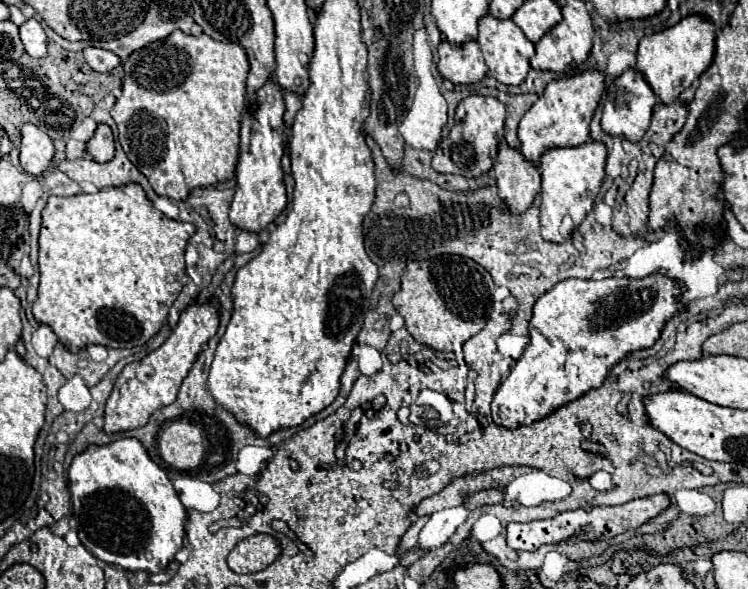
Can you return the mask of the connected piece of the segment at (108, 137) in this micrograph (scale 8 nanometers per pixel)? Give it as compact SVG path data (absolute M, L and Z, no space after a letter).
M100 124L94 138L88 142L88 152L96 162L108 162L114 158L116 148L114 148L114 134L108 124Z

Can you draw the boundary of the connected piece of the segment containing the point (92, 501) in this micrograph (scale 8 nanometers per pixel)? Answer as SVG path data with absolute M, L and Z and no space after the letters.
M118 438L110 444L90 444L84 452L76 454L68 470L68 486L72 494L72 520L78 530L80 542L102 562L120 566L130 572L162 572L174 554L184 546L186 508L180 502L168 474L148 456L138 438Z

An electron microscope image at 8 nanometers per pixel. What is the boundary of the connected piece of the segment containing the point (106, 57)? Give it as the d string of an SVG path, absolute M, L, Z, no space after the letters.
M84 48L84 58L88 62L90 68L94 68L96 72L110 72L112 68L116 68L118 64L122 64L122 60L108 52L108 50L102 50L102 48Z

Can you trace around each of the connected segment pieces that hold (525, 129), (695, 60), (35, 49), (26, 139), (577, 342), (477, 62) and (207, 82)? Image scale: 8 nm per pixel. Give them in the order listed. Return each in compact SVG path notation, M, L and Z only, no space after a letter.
M588 68L584 70L582 74L572 74L572 76L562 76L562 78L556 78L552 80L544 94L536 100L536 104L524 114L524 118L520 120L520 126L518 126L518 136L520 136L520 150L522 154L528 158L528 160L538 160L548 148L554 148L554 146L578 146L578 144L584 144L588 138L590 138L590 120L594 116L594 110L598 108L598 102L600 102L600 96L604 94L604 72L596 70L596 68Z
M704 14L684 16L678 24L644 36L636 52L636 70L644 74L652 90L662 102L674 102L680 92L684 92L708 66L712 64L716 50L716 24Z
M30 18L20 26L20 38L24 42L24 48L30 56L40 58L46 56L46 34L38 20Z
M34 124L20 126L20 136L22 136L22 144L20 144L22 168L32 176L44 174L48 162L54 156L54 144L50 136Z
M664 274L646 278L580 280L558 282L538 298L530 320L530 344L524 356L510 370L492 400L492 418L496 424L516 428L548 416L554 408L602 386L610 368L626 354L650 348L668 318L688 310L678 300L684 286Z
M476 40L464 44L440 42L438 46L438 72L454 84L472 84L486 76L488 68Z
M174 30L168 38L156 40L124 62L122 96L112 108L120 132L120 144L130 162L150 180L160 196L186 200L192 188L212 186L234 178L240 154L240 118L246 110L246 76L250 64L244 48L236 42L218 42L206 34L192 36Z

